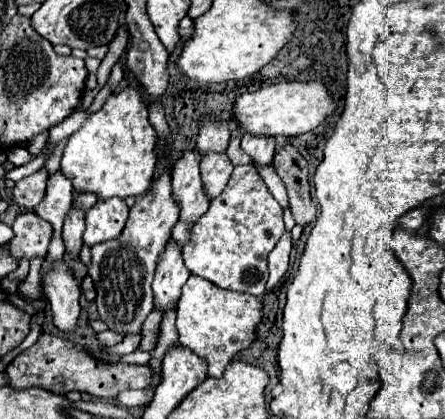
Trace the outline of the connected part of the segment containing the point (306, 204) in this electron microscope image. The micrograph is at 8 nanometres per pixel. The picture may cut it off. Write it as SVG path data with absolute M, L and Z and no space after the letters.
M286 143L282 149L276 151L274 169L286 185L290 197L290 211L296 225L310 225L316 219L316 205L310 197L306 159L290 143Z

